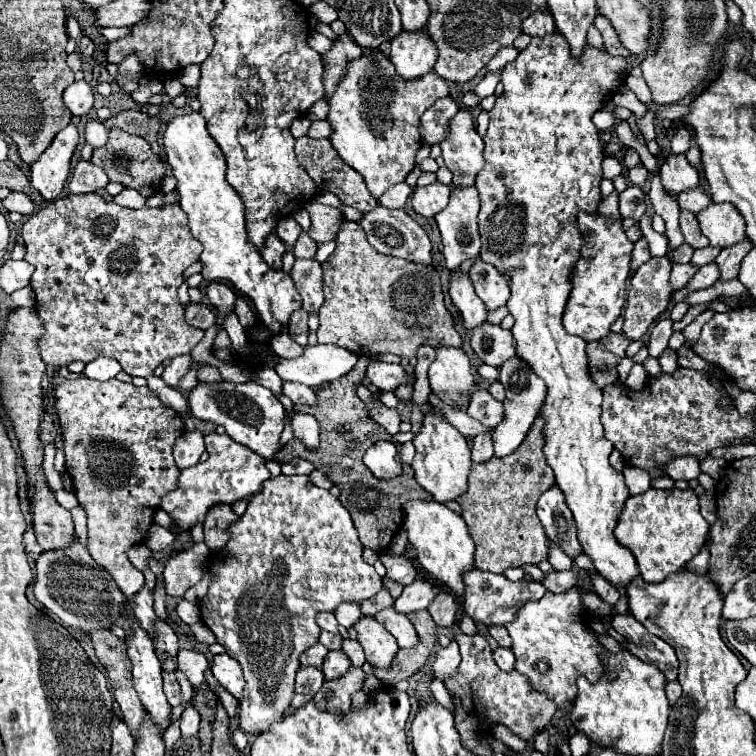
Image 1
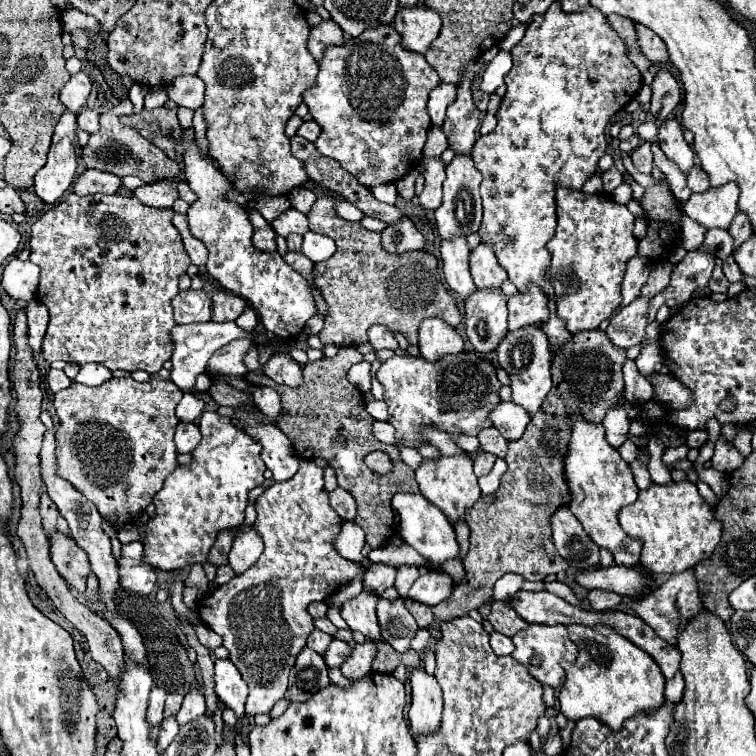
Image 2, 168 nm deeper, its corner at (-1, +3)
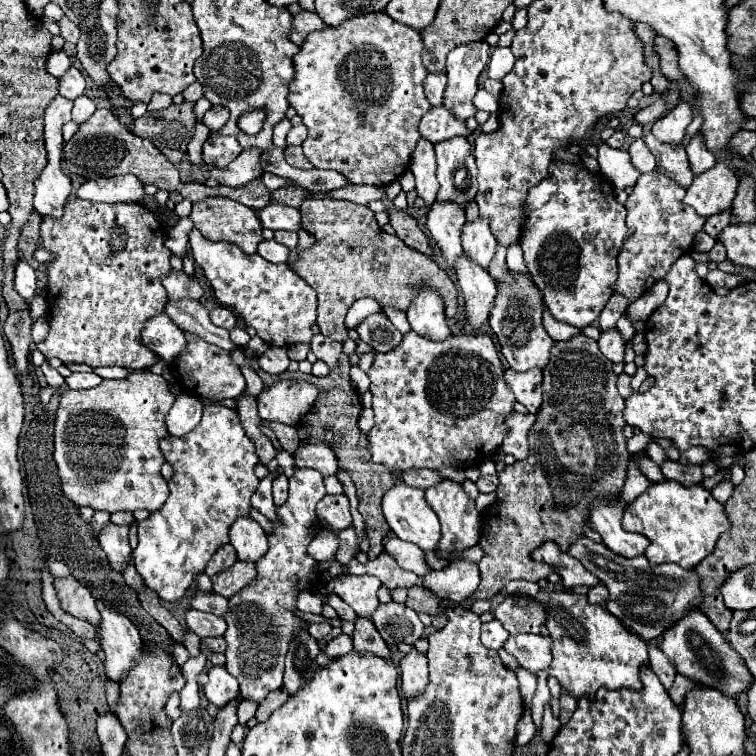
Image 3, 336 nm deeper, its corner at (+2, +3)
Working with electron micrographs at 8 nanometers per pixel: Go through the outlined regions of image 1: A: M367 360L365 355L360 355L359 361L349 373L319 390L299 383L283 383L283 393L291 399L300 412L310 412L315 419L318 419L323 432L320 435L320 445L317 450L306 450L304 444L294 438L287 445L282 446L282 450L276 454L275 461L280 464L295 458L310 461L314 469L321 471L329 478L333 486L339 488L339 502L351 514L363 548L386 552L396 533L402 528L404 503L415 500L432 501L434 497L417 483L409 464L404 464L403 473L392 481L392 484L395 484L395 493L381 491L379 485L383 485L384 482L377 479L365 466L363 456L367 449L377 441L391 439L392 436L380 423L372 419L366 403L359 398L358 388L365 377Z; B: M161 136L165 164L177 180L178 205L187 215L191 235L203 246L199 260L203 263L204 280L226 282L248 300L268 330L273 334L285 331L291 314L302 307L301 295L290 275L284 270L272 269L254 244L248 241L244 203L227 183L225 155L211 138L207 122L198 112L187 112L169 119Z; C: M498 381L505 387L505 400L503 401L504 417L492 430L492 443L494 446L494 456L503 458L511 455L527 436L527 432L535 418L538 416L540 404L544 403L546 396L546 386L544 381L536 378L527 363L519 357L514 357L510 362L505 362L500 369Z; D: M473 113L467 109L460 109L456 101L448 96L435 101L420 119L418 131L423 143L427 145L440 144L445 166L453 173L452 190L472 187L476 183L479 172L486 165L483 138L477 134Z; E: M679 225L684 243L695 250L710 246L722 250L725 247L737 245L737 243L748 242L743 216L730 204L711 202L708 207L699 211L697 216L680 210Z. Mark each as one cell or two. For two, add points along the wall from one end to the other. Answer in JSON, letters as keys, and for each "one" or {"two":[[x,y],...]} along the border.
{"A":{"two":[[316,390],[317,402],[313,406],[299,405],[297,407]]},"B":"one","C":"one","D":{"two":[[460,109],[449,122],[448,134],[439,143]]},"E":{"two":[[696,216],[700,231],[710,245]]}}

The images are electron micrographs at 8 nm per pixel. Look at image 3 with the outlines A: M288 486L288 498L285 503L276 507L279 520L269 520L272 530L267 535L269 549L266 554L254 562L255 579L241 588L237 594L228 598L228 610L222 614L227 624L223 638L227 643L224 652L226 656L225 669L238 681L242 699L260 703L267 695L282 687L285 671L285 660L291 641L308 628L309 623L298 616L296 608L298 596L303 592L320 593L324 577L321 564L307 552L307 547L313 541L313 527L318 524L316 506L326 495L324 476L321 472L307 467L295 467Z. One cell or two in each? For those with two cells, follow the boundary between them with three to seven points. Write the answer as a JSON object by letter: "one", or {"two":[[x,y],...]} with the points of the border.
{"A":"one"}

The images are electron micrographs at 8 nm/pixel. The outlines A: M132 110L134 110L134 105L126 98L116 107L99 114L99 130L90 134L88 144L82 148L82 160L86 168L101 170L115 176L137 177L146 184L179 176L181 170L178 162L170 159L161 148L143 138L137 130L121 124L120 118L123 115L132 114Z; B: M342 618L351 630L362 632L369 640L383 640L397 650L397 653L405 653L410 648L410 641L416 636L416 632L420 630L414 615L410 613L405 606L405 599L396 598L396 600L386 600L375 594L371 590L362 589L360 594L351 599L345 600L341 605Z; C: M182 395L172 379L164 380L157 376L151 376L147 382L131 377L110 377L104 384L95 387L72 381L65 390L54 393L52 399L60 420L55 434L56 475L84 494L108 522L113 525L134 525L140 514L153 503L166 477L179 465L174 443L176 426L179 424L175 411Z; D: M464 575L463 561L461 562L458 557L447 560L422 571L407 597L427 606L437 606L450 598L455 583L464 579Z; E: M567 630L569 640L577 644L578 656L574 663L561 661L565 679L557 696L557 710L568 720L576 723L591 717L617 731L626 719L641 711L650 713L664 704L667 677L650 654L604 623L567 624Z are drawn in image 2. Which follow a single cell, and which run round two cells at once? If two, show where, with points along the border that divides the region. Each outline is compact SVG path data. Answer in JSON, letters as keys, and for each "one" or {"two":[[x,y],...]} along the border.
{"A":"one","B":{"two":[[379,596],[376,602],[376,619],[381,638]]},"C":"one","D":{"two":[[433,566],[436,570],[447,573],[455,582]]},"E":"one"}

